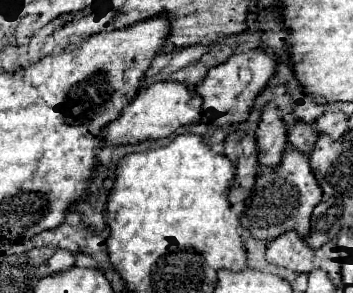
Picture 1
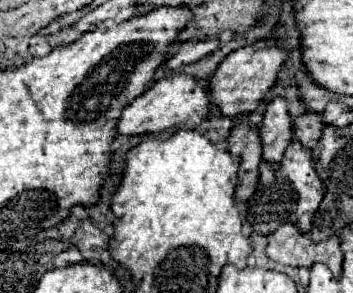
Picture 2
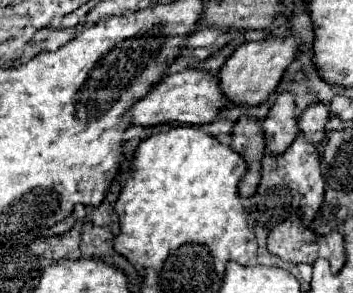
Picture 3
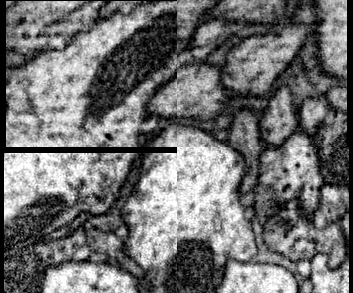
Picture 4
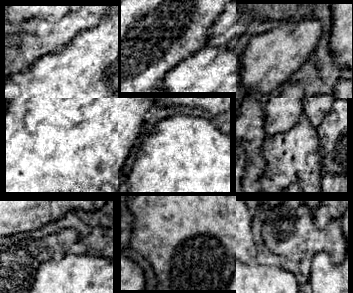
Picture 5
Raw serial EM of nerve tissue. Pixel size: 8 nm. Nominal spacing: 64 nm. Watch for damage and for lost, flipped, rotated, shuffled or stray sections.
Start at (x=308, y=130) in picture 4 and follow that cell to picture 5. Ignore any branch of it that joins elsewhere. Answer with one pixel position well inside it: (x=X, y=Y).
(x=318, y=103)

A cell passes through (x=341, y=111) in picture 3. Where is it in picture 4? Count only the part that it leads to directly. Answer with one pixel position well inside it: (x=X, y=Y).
(x=340, y=99)

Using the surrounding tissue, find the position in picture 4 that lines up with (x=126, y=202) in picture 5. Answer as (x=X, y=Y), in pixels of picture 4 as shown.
(x=127, y=211)

